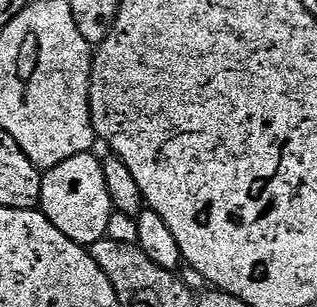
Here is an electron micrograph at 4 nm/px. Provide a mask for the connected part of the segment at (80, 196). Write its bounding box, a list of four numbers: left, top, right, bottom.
[39,153,114,247]

